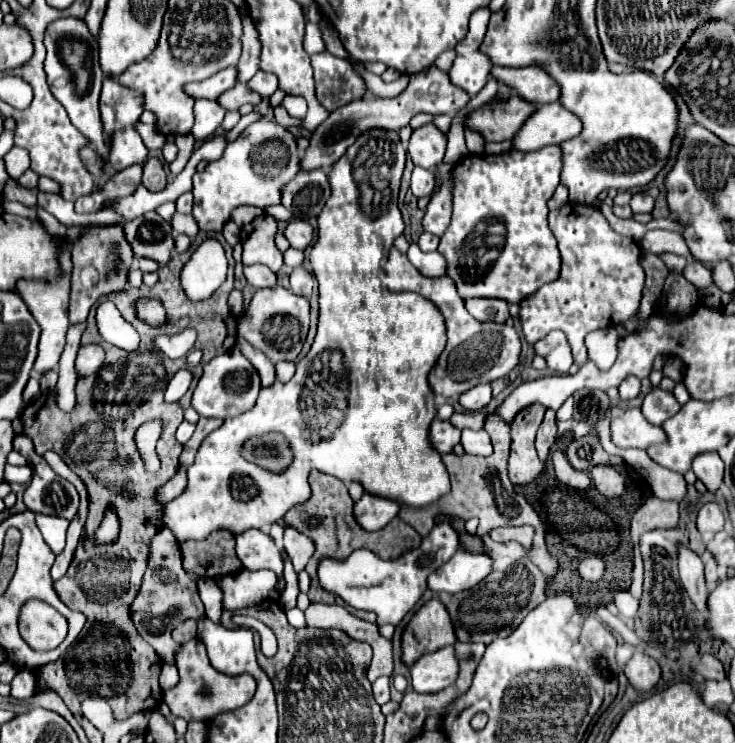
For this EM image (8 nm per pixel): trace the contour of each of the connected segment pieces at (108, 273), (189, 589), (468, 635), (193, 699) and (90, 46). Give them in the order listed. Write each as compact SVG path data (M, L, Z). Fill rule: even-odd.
M118 223L118 225L106 225L106 227L98 227L98 225L86 227L80 233L80 237L72 241L70 253L72 253L74 269L72 269L72 291L70 291L68 317L72 325L78 325L86 321L90 307L100 297L106 297L114 291L122 291L130 287L128 271L134 261L134 251L124 235L122 223Z
M166 527L152 539L150 543L150 561L148 569L142 579L142 587L132 603L132 621L140 635L156 649L158 655L162 655L164 661L174 663L174 653L176 645L170 643L170 633L174 631L176 625L180 625L186 619L202 619L206 617L204 605L198 597L198 587L196 579L192 579L184 569L182 569L182 555L178 541L172 531Z
M528 559L516 561L506 573L504 571L494 571L490 573L484 581L480 581L476 587L464 591L464 593L440 593L440 601L446 605L456 635L460 641L466 643L486 643L496 639L496 637L506 637L512 633L520 621L536 607L540 601L546 599L546 577L532 565Z
M192 639L186 645L182 645L182 649L176 655L176 667L180 671L180 683L174 689L164 691L164 703L170 707L170 713L186 721L212 721L220 713L244 707L254 697L256 681L248 675L228 677L216 671L210 665L200 639ZM204 691L208 691L208 695L204 695Z
M64 17L48 25L44 45L48 49L44 69L48 75L52 95L64 105L70 121L80 129L80 133L92 139L96 151L106 159L108 149L104 149L104 135L100 133L100 113L98 113L98 97L104 79L104 73L98 63L98 41L90 35L84 19Z

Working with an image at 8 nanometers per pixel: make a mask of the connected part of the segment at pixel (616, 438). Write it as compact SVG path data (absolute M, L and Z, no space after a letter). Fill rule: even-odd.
M638 407L626 409L624 413L616 415L612 419L610 429L612 429L612 441L622 449L626 447L648 449L650 445L666 441L664 429L644 421L644 415L640 413Z

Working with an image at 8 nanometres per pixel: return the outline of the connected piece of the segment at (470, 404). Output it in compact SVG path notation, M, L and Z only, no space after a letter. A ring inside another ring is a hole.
M480 383L480 385L476 385L474 389L462 393L460 399L458 399L458 403L460 403L466 411L480 411L480 409L484 409L484 407L490 403L490 399L492 399L492 389L490 389L490 385L488 385L488 383Z

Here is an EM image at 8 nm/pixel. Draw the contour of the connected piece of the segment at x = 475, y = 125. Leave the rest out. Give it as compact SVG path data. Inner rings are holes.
M512 95L508 105L484 105L470 113L464 121L466 127L480 131L488 141L512 141L512 137L520 131L524 121L536 111L536 105L522 99L520 95Z

